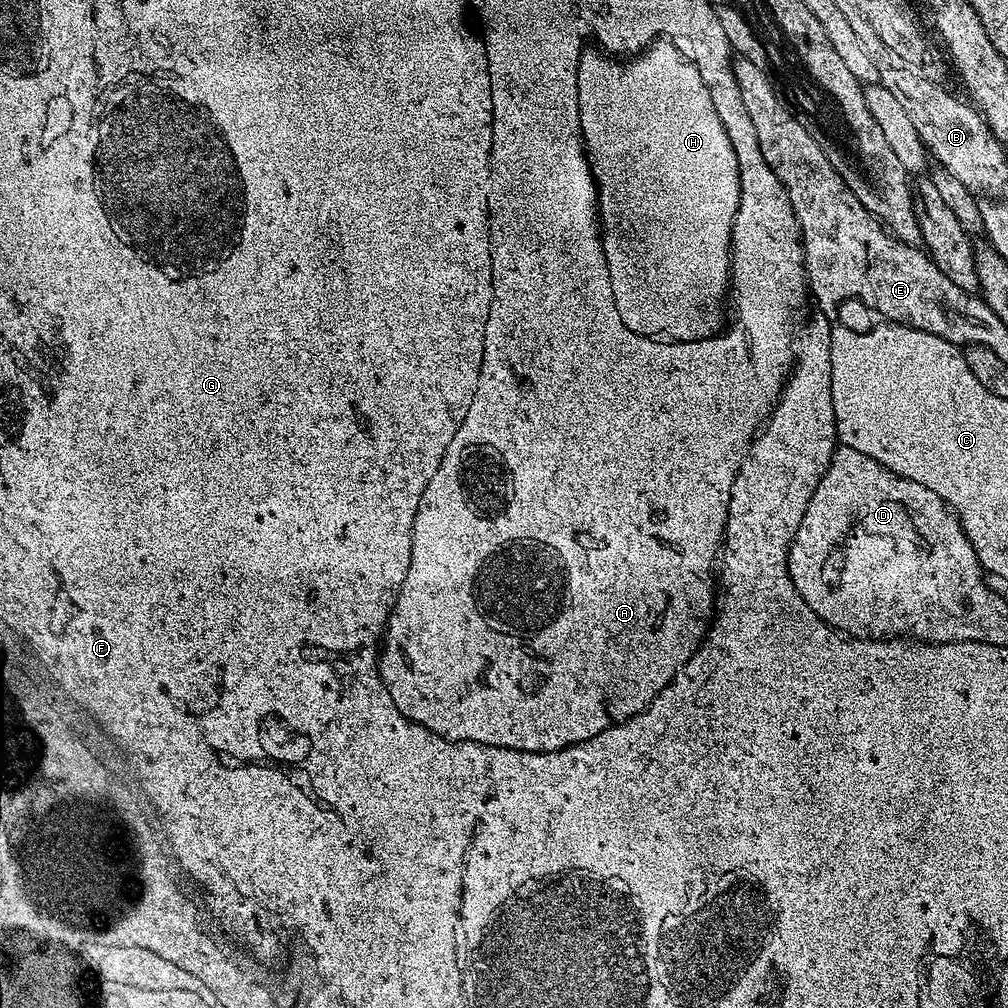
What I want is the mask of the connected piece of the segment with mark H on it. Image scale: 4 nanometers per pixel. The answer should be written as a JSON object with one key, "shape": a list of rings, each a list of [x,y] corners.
{"shape":[[[660,38],[660,39],[657,39],[657,40],[656,40],[656,41],[655,41],[655,42],[653,42],[653,43],[651,43],[651,44],[649,44],[649,45],[648,45],[648,47],[647,47],[647,48],[645,48],[645,49],[644,49],[644,51],[642,51],[642,52],[638,52],[638,53],[635,53],[635,55],[633,55],[633,56],[632,56],[632,57],[631,57],[631,58],[628,58],[628,59],[625,59],[625,60],[623,60],[623,59],[620,59],[620,58],[613,58],[613,57],[612,57],[612,56],[611,56],[611,55],[608,55],[608,54],[605,54],[605,53],[604,53],[604,52],[603,52],[603,51],[600,51],[600,50],[595,50],[595,51],[596,51],[596,52],[584,52],[584,53],[582,53],[582,54],[581,54],[581,56],[580,56],[580,61],[578,61],[578,62],[577,62],[577,64],[574,64],[574,108],[575,108],[575,111],[576,111],[576,112],[577,112],[577,113],[578,113],[578,115],[579,115],[579,118],[580,118],[580,135],[581,135],[581,137],[582,137],[582,147],[583,147],[583,149],[584,149],[584,151],[585,151],[585,153],[586,153],[586,159],[587,159],[587,161],[588,161],[588,166],[589,166],[589,169],[590,169],[590,171],[591,171],[591,174],[592,174],[592,178],[593,178],[593,180],[595,180],[595,181],[596,181],[596,203],[597,203],[597,205],[598,205],[598,219],[599,219],[599,221],[600,221],[600,231],[601,231],[601,233],[600,233],[600,241],[601,241],[601,242],[602,242],[602,250],[603,250],[603,251],[604,251],[604,257],[605,257],[605,258],[606,258],[606,266],[607,266],[607,267],[608,267],[608,279],[607,279],[607,281],[606,281],[606,284],[607,284],[607,287],[608,287],[608,288],[609,288],[609,289],[610,289],[610,304],[611,304],[611,307],[612,307],[612,308],[613,308],[613,309],[614,309],[614,315],[615,315],[615,317],[616,317],[616,319],[617,319],[617,320],[619,320],[619,321],[620,321],[620,323],[622,323],[622,324],[624,324],[624,325],[626,325],[626,327],[627,327],[627,328],[628,328],[628,329],[629,329],[629,330],[631,330],[631,332],[632,332],[632,335],[633,335],[633,337],[636,337],[636,338],[640,338],[640,336],[652,336],[652,337],[648,337],[648,338],[663,338],[663,339],[664,339],[664,340],[665,340],[665,341],[668,341],[668,342],[699,342],[699,341],[702,341],[702,340],[706,340],[706,339],[709,339],[709,338],[711,338],[711,337],[713,337],[713,336],[715,336],[715,335],[717,335],[717,333],[719,333],[719,332],[720,332],[720,331],[721,331],[721,328],[722,328],[722,325],[720,325],[720,323],[722,323],[722,322],[723,322],[723,320],[724,320],[724,304],[725,304],[725,308],[726,308],[726,301],[727,301],[727,300],[728,300],[728,299],[729,299],[729,296],[730,296],[730,277],[731,277],[731,274],[732,274],[732,223],[733,223],[733,222],[734,222],[734,214],[735,214],[735,213],[736,213],[736,211],[737,211],[737,210],[738,210],[738,202],[739,202],[739,201],[740,201],[740,171],[739,171],[739,170],[738,170],[738,158],[737,158],[737,157],[736,157],[736,155],[735,155],[735,154],[734,154],[734,146],[733,146],[733,145],[732,145],[732,143],[731,143],[731,142],[730,142],[730,138],[729,138],[729,137],[728,137],[728,135],[727,135],[727,134],[726,134],[726,130],[725,130],[725,129],[724,129],[724,127],[723,127],[723,126],[722,126],[722,118],[718,118],[718,110],[714,110],[714,102],[713,102],[713,101],[712,101],[712,95],[711,95],[711,94],[710,94],[710,90],[709,90],[709,89],[708,89],[708,87],[707,87],[707,86],[706,86],[706,82],[702,82],[702,74],[701,74],[701,73],[700,73],[700,71],[699,71],[699,70],[697,70],[697,68],[696,68],[696,67],[695,67],[695,66],[693,66],[693,65],[692,65],[692,62],[691,62],[691,61],[690,61],[690,60],[687,60],[687,58],[685,58],[685,57],[684,57],[684,55],[683,55],[683,54],[682,54],[682,53],[681,53],[681,52],[680,52],[680,51],[679,51],[679,50],[678,50],[678,49],[676,49],[676,46],[675,46],[675,44],[673,44],[673,43],[671,43],[671,42],[669,42],[669,41],[668,41],[668,40],[667,40],[667,39],[664,39],[664,38]]]}

